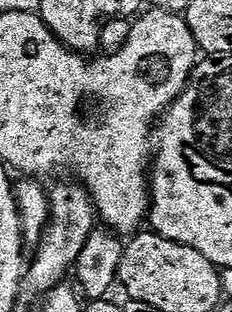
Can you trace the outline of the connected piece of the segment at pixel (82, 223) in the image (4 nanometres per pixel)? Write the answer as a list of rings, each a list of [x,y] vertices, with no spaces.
[[[60,184],[50,192],[50,213],[48,225],[38,237],[40,246],[36,250],[36,257],[31,257],[26,268],[26,284],[34,291],[47,294],[61,287],[68,274],[75,269],[78,258],[90,238],[90,234],[98,226],[96,203],[83,184]]]

